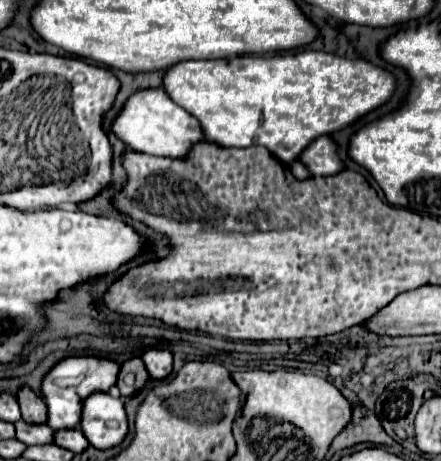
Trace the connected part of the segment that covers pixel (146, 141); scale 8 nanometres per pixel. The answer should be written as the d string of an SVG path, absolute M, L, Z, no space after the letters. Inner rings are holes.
M144 88L128 96L122 110L110 122L110 132L132 150L172 158L184 158L192 142L204 140L198 122L184 112L184 108L174 104L162 88Z

